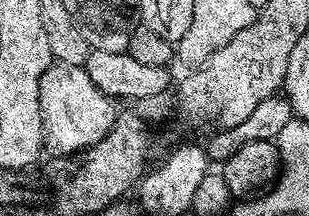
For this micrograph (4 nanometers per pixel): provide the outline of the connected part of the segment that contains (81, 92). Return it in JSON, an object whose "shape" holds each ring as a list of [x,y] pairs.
{"shape":[[[54,60],[39,80],[39,108],[45,133],[45,150],[53,156],[78,154],[89,146],[99,144],[117,123],[118,107],[91,84],[84,66],[63,64]]]}

